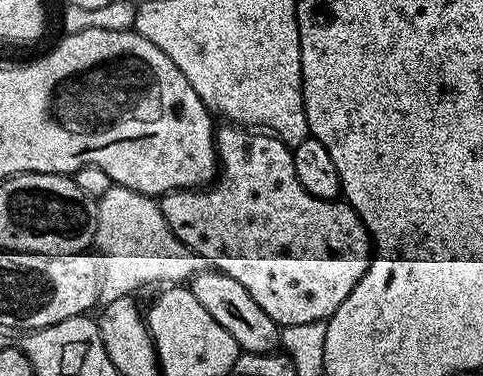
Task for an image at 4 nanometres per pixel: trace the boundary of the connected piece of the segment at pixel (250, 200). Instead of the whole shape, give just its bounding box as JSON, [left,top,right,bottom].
[160,126,369,328]

